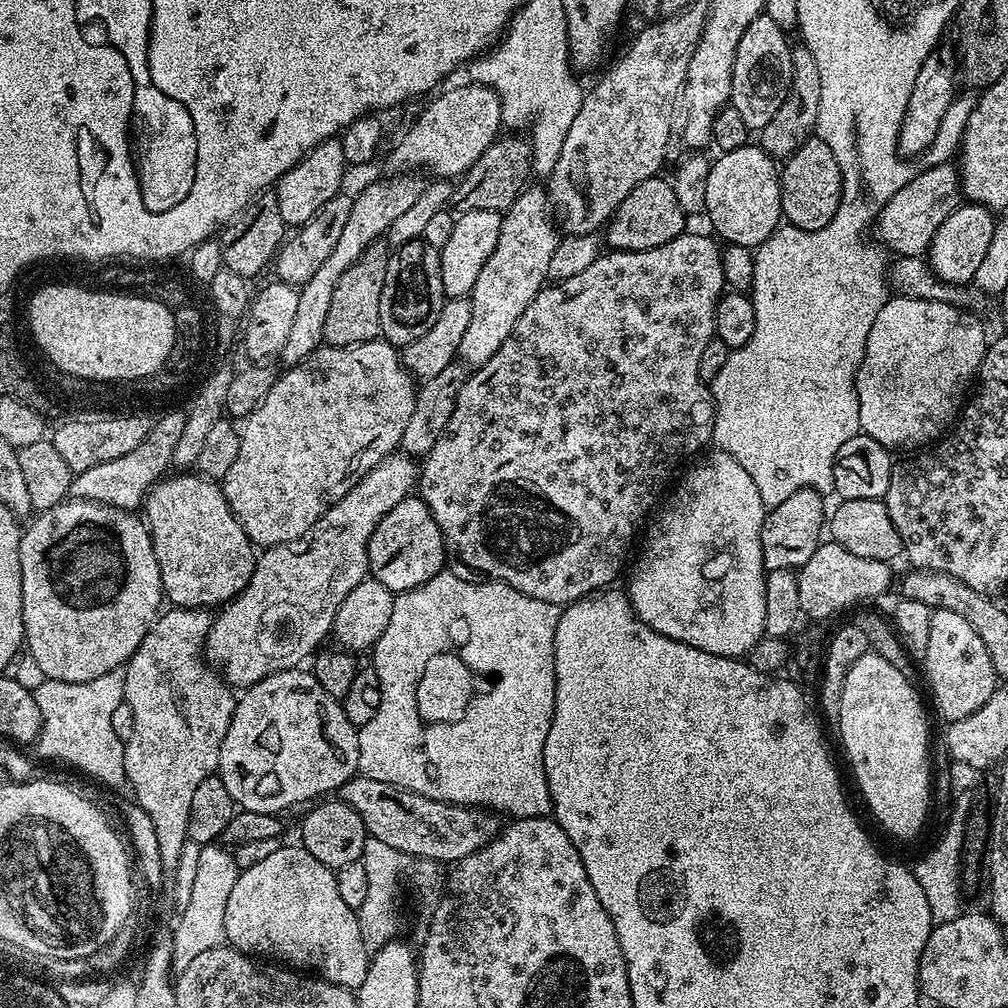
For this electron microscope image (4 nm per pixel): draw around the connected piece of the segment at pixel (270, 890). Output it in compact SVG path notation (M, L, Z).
M281 846L278 850L274 851L274 854L268 855L265 861L258 862L257 865L252 865L241 871L238 882L234 882L234 891L230 893L230 902L226 902L224 939L231 947L237 948L239 952L247 952L253 958L267 958L269 961L279 962L284 966L291 966L293 969L299 970L304 974L315 974L319 979L328 980L332 984L337 984L343 988L358 989L362 986L362 982L366 982L370 948L362 938L357 909L346 906L346 901L339 896L335 871L327 868L322 862L318 862L318 858L314 858L314 854L310 854L304 847L295 847Z

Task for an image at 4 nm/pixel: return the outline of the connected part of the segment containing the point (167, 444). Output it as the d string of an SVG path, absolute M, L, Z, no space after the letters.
M166 414L146 434L146 442L141 442L135 450L130 450L130 454L114 458L114 462L102 462L102 466L90 466L90 470L75 473L72 477L71 495L77 500L93 500L115 508L139 509L151 492L152 485L169 471L174 446L178 446L178 438L182 438L183 425L184 414Z

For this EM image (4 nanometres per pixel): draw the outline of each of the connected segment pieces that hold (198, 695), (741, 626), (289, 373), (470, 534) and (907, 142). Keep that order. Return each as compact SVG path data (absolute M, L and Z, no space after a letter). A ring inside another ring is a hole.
M175 606L167 610L168 613L165 611L157 615L138 650L123 665L126 674L124 703L130 706L134 714L134 734L130 734L124 746L124 778L127 787L132 787L136 795L133 796L134 803L150 816L154 824L164 874L179 870L184 847L189 847L190 802L194 798L195 788L201 782L206 782L206 778L220 767L222 738L226 738L226 730L230 730L230 718L238 699L232 685L209 663L204 654L204 639L212 629L213 613L203 608Z
M719 450L709 451L704 458L705 460L701 464L693 463L691 465L693 468L681 478L680 485L676 489L674 489L675 487L671 489L671 492L673 491L672 497L668 501L665 499L659 505L655 515L651 517L646 528L648 537L645 538L644 549L641 550L640 557L637 558L636 565L632 568L632 577L628 580L626 595L628 601L632 603L636 617L646 626L653 628L658 634L662 634L666 638L674 638L686 646L706 650L710 654L744 658L747 657L748 651L759 642L760 637L764 635L764 627L766 626L766 582L764 581L766 569L762 562L762 538L760 537L766 509L758 494L758 486L754 486L750 474L746 474L746 469L735 458L730 458L730 454Z
M383 338L362 342L358 346L349 348L321 346L311 352L301 364L294 365L283 374L285 376L281 375L274 382L270 394L266 394L266 398L243 421L244 428L242 424L239 429L238 458L234 458L234 466L230 466L230 470L226 470L226 474L222 477L224 497L234 518L238 518L242 530L248 535L253 545L259 546L261 549L273 548L275 544L294 542L294 538L302 538L302 534L306 534L306 530L310 530L314 526L314 522L318 522L318 518L322 518L322 514L326 514L326 510L330 510L330 506L334 506L342 497L350 494L353 486L366 474L370 474L370 470L374 470L374 466L378 466L378 462L382 462L400 448L400 439L406 431L406 425L410 422L410 414L414 414L418 391L417 381L405 368L397 345L389 344Z
M685 230L656 249L641 252L612 250L586 266L582 274L549 283L540 289L534 302L526 306L510 338L502 342L498 354L469 375L462 386L462 394L458 394L454 414L450 414L450 422L446 422L446 430L442 430L438 442L434 442L428 455L423 457L418 472L418 495L426 502L430 514L434 514L434 522L438 522L438 530L442 530L444 551L451 559L453 556L462 567L477 572L472 573L477 577L498 580L530 598L557 606L573 604L575 600L611 585L608 583L619 574L636 531L645 527L650 513L661 499L660 491L669 487L672 471L683 460L691 461L695 452L703 453L712 439L716 404L712 400L711 387L698 374L698 362L706 342L716 335L714 314L726 285L722 274L721 245L709 236Z
M945 46L937 47L922 62L922 70L918 70L918 78L914 78L914 90L910 90L910 102L906 106L906 114L898 130L898 151L901 157L917 158L924 151L936 144L936 135L942 130L948 115L948 108L957 95L958 60Z

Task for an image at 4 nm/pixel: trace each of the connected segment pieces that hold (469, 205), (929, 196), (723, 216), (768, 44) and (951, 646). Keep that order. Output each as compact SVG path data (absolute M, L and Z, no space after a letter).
M501 135L484 151L482 158L478 158L478 162L474 162L474 166L470 166L470 170L459 177L451 198L451 203L457 204L457 209L465 212L494 210L503 213L518 199L529 183L528 176L533 175L532 145L520 136L523 135Z
M936 162L933 168L917 171L916 176L886 206L877 216L875 231L880 231L878 240L889 253L896 256L924 256L928 251L934 234L938 234L938 226L950 218L950 214L962 200L960 174L957 165L952 162Z
M752 142L745 144L743 148L730 150L717 155L717 157L717 160L715 158L711 161L709 177L706 181L706 200L703 211L706 215L708 214L709 222L716 227L715 235L721 241L755 250L760 247L762 242L769 240L772 233L782 224L777 161L768 156L763 148Z
M761 14L746 26L746 34L742 34L738 42L738 54L732 67L730 106L738 110L750 130L764 128L786 98L792 81L792 48L787 38L774 19Z
M937 608L930 618L930 643L922 661L924 676L928 679L928 688L932 691L932 704L944 722L953 724L986 706L996 693L998 677L994 662L990 662L990 653L982 638L978 638L974 626L966 618L953 614L945 608Z

